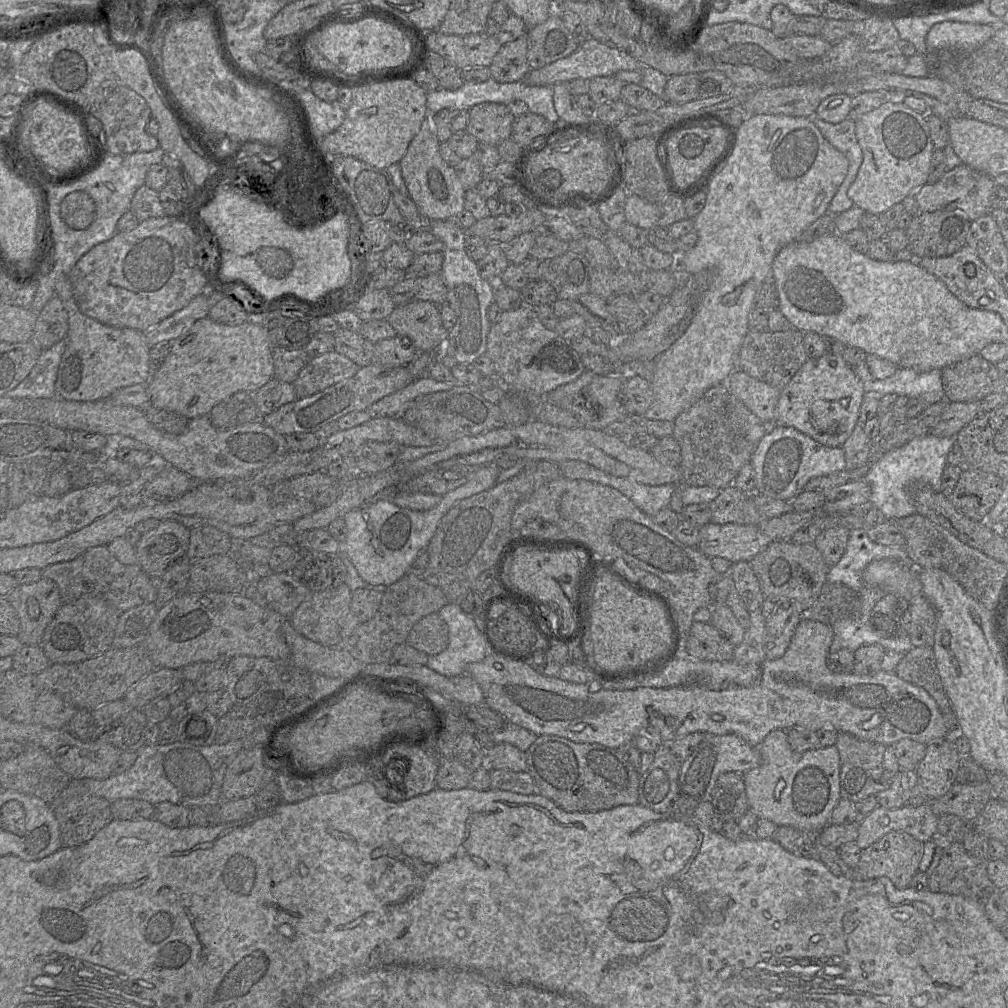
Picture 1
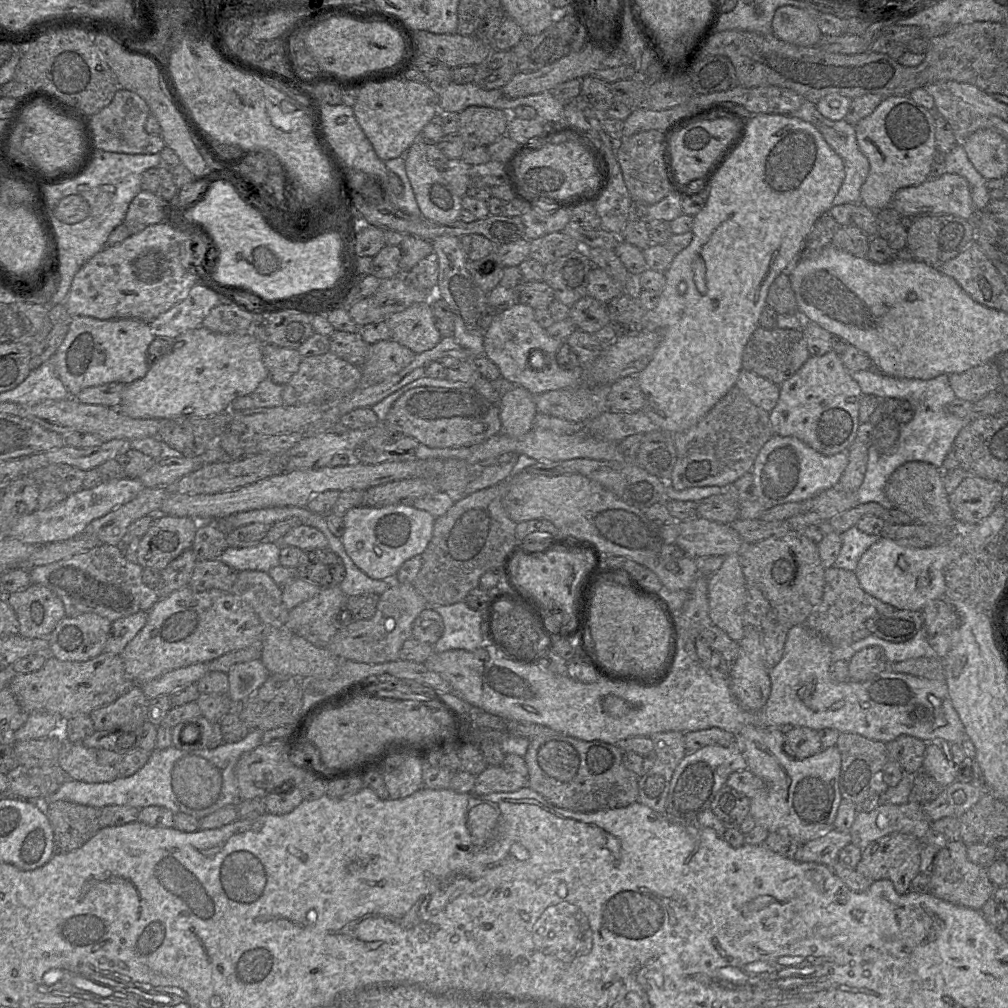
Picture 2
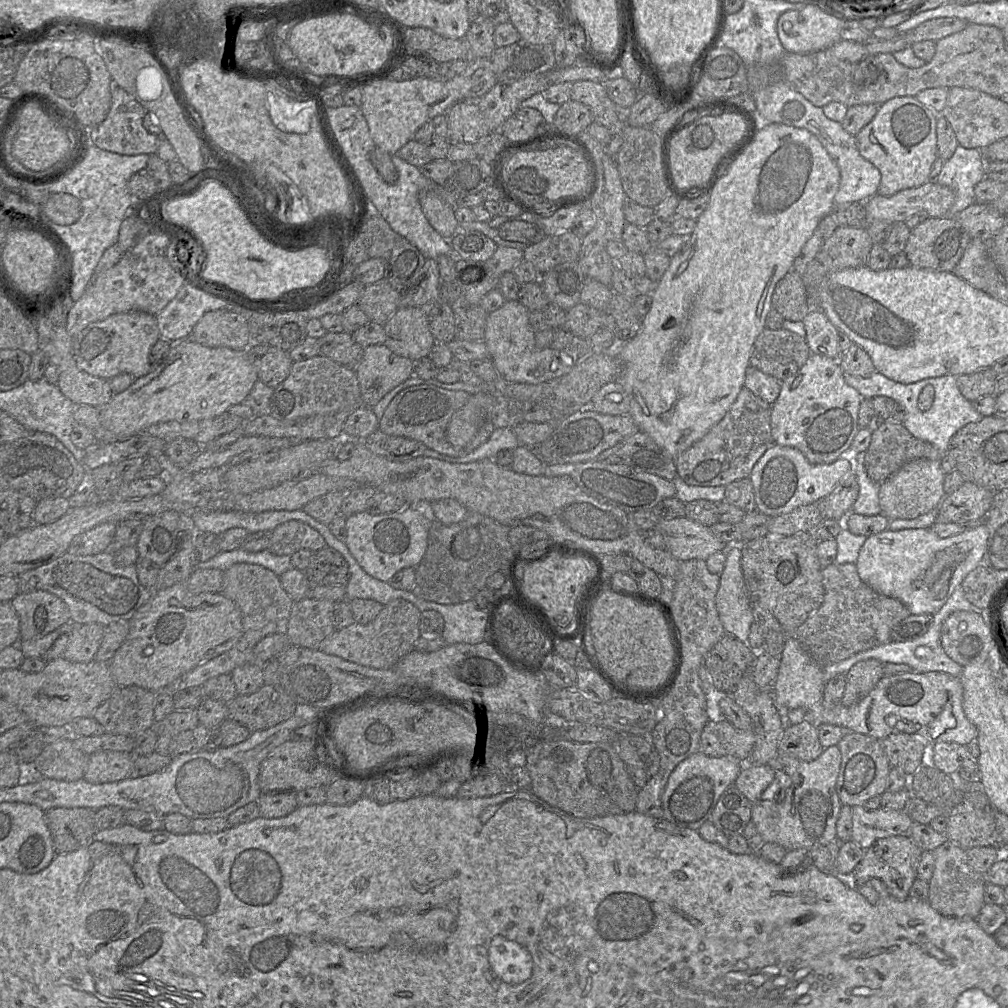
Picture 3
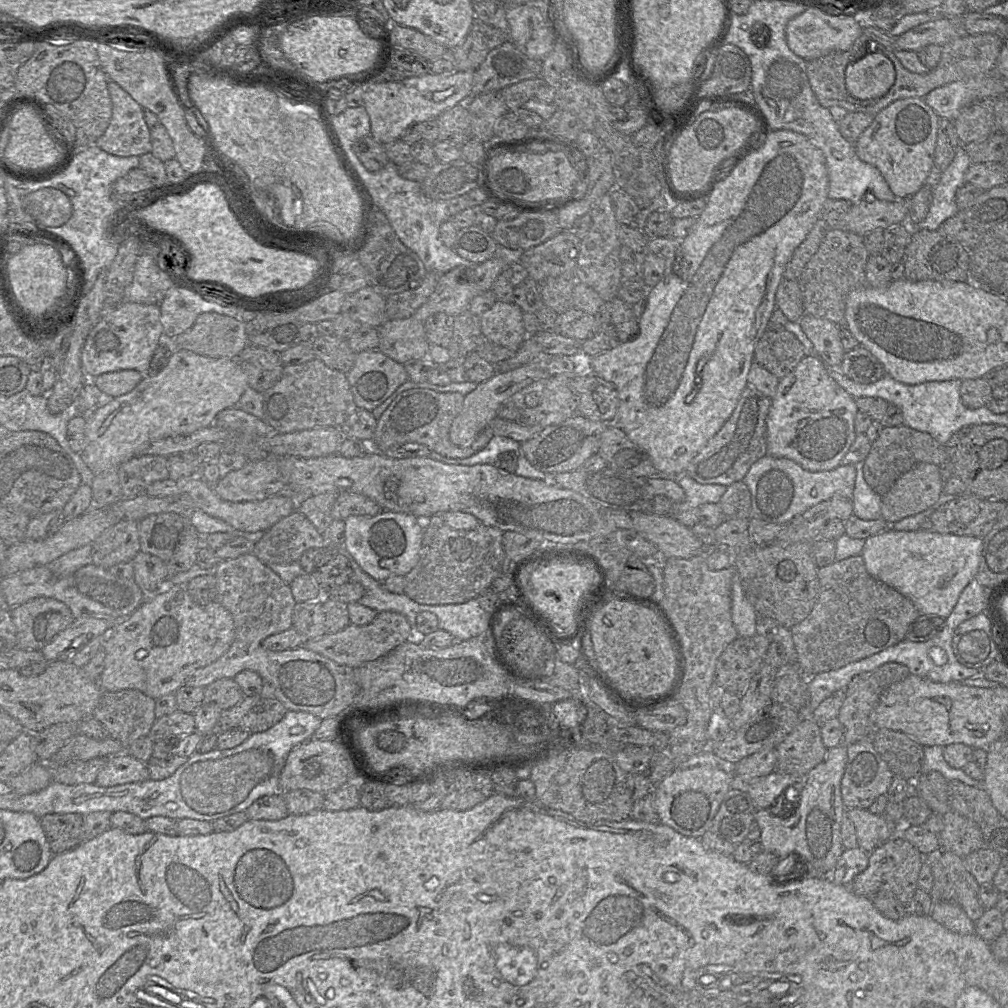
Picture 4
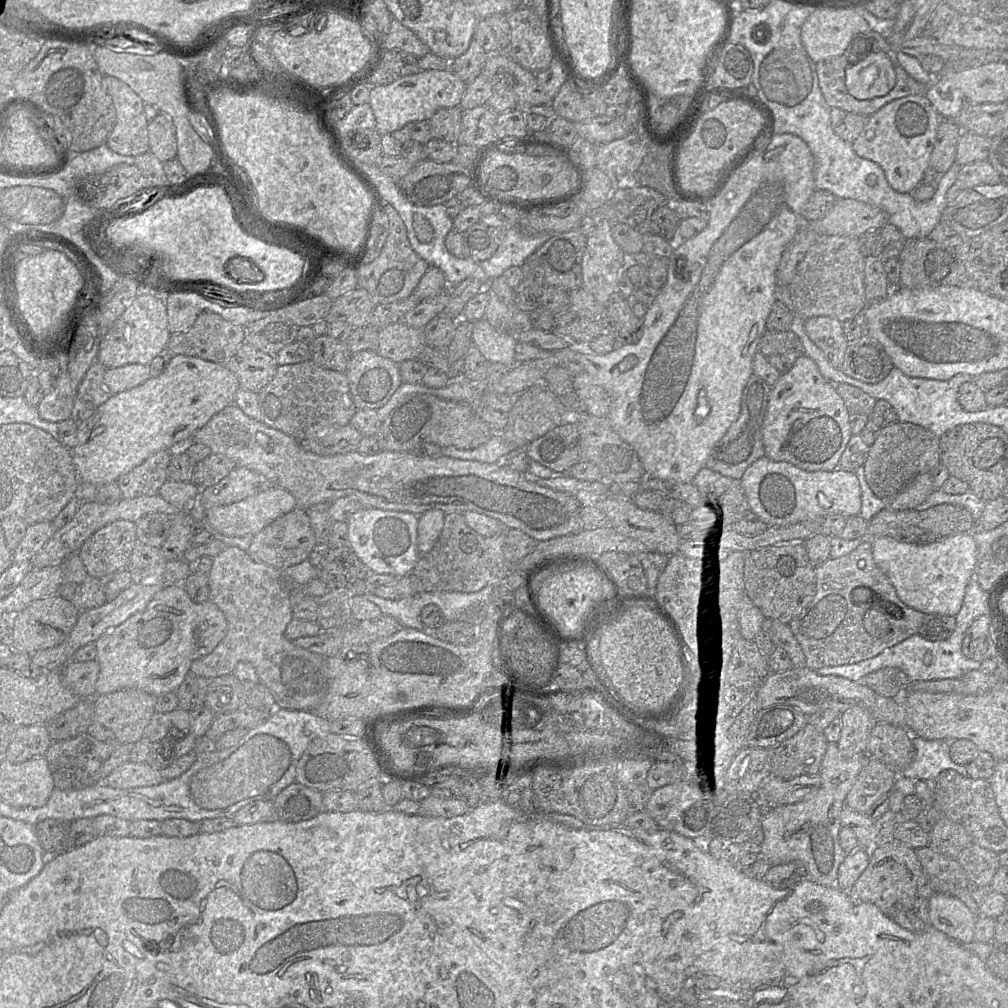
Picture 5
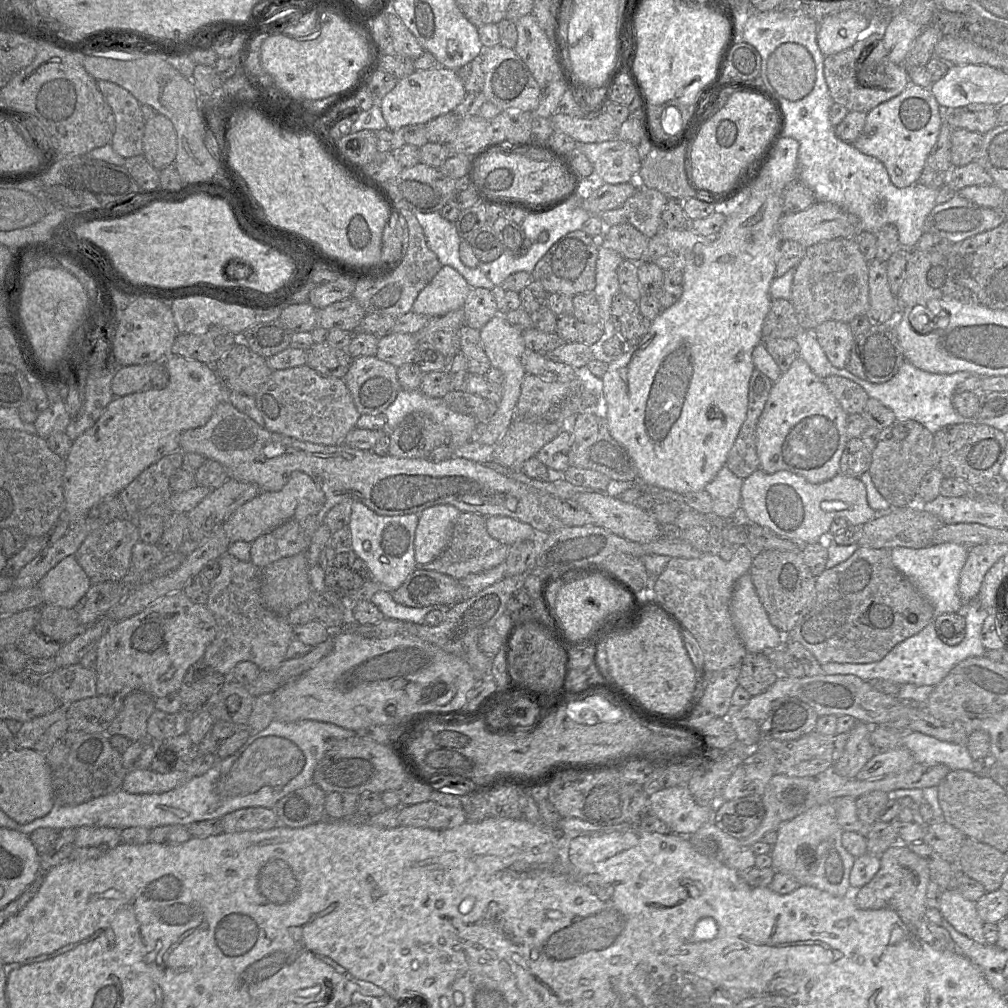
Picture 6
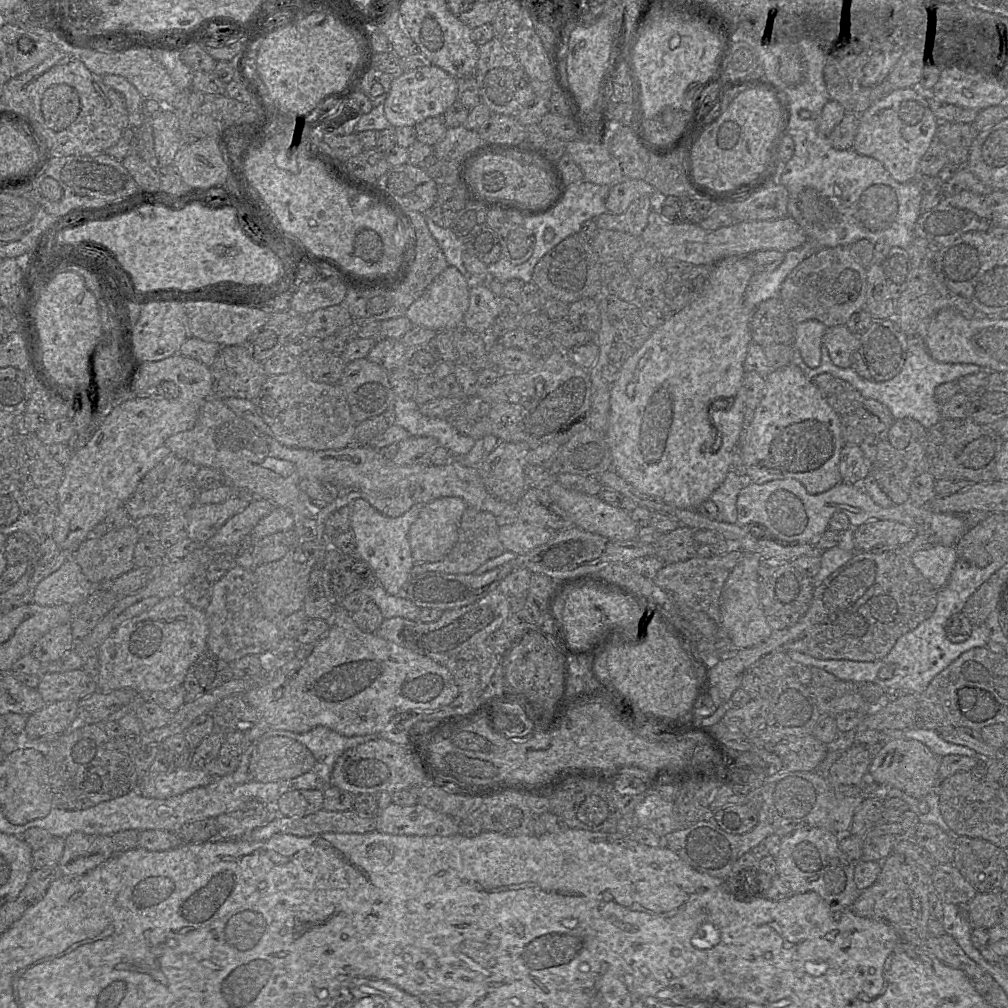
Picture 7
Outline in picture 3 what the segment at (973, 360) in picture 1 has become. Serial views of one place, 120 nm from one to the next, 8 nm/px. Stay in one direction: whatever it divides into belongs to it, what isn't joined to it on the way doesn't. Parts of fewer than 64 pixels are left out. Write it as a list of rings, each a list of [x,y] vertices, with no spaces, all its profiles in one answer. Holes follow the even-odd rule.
[[[990,367],[957,377],[957,386],[965,399],[974,402],[985,396],[996,396],[996,383],[1000,376]]]

